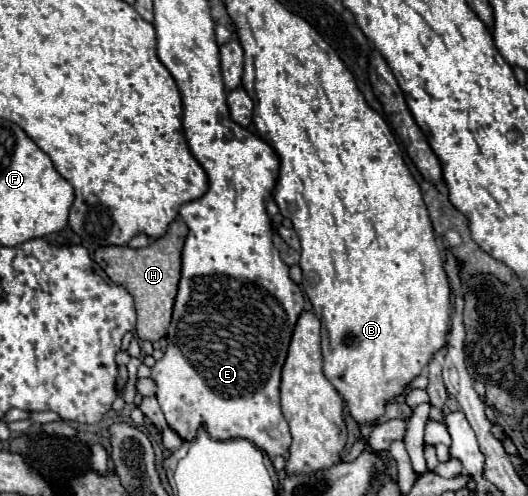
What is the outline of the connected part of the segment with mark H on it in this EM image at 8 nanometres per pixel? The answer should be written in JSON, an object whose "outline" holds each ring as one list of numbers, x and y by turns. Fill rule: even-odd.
{"outline":[[177,217,167,233,157,239,155,243,149,243,143,249,131,249,127,245,109,245,99,247,95,251,95,263,109,275,109,279,115,285,125,287,131,297,135,299,137,309,137,335,143,341,159,341,165,337,169,321,171,321,171,309,177,295,177,281,181,277,181,249,187,237,187,225]]}

